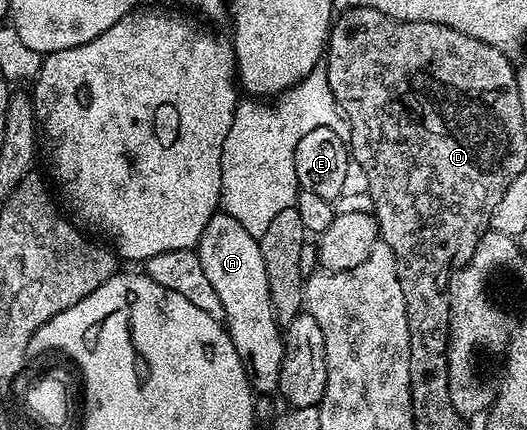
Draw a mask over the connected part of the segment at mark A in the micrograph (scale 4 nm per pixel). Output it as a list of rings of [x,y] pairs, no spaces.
[[[215,213],[208,225],[204,225],[204,233],[200,233],[196,253],[212,289],[216,289],[216,297],[220,297],[220,305],[224,305],[224,326],[232,345],[236,345],[236,353],[244,365],[250,386],[259,396],[269,391],[277,392],[284,331],[274,314],[268,273],[264,269],[264,257],[260,253],[258,240],[251,237],[236,217]]]

